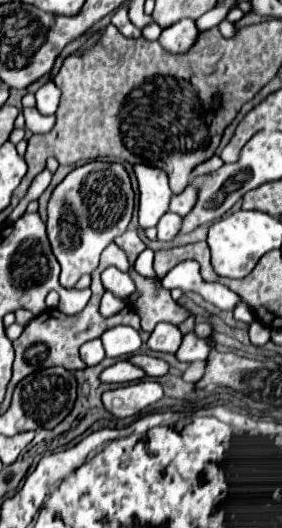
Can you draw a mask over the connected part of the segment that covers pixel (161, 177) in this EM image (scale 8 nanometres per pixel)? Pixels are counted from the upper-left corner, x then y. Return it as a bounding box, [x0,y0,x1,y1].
[134,165,172,229]

